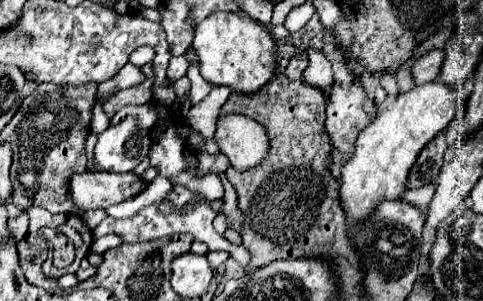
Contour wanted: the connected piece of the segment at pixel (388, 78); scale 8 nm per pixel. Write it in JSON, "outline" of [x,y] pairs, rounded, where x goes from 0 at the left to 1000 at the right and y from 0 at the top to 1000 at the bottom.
{"outline":[[[801,233],[801,239],[791,239],[789,252],[785,256],[785,272],[787,282],[799,299],[807,326],[822,322],[824,292],[816,243],[810,233]]]}

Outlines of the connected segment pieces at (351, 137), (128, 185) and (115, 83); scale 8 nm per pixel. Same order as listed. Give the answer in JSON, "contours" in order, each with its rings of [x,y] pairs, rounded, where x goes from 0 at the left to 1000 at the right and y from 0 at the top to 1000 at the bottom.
{"contours":[[[[698,272],[689,279],[677,346],[677,405],[673,405],[689,492],[714,512],[735,505],[735,465],[743,439],[760,412],[768,412],[776,385],[781,365],[764,339],[756,292],[739,286],[735,272],[723,299],[706,292]]],[[[176,571],[155,578],[143,611],[143,638],[168,698],[226,691],[259,671],[304,625],[304,605],[280,571],[230,578],[230,571]]],[[[259,213],[246,246],[213,279],[205,279],[205,306],[201,319],[217,319],[217,312],[230,312],[234,299],[255,299],[255,292],[267,292],[267,286],[280,286],[280,279],[292,279],[300,266],[300,252],[292,246],[292,226],[288,219],[275,219],[275,213]]]]}

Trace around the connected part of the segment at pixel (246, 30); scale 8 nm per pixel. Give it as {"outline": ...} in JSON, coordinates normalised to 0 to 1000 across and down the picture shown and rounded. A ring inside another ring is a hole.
{"outline":[[[445,40],[424,60],[408,100],[400,159],[412,186],[416,252],[437,286],[470,286],[478,306],[528,312],[561,266],[573,219],[573,159],[557,100],[520,53],[495,40]]]}

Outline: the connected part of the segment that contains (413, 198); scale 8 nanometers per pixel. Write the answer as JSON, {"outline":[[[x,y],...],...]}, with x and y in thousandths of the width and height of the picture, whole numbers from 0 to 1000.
{"outline":[[[884,611],[884,618],[876,618],[876,625],[834,638],[834,651],[826,651],[826,664],[847,671],[847,678],[855,678],[855,684],[872,691],[876,704],[884,704],[884,691],[888,691],[888,671],[892,671],[892,651],[896,651],[896,645],[901,645],[901,618],[896,618],[896,611]]]}

